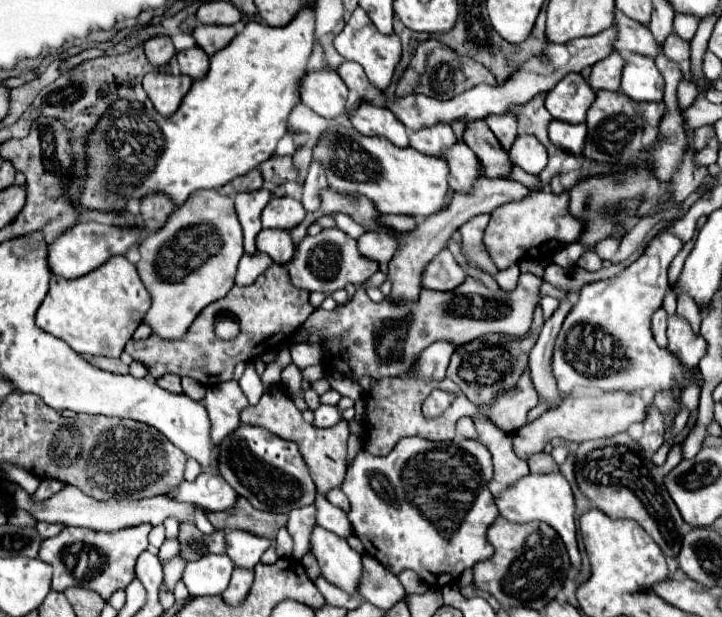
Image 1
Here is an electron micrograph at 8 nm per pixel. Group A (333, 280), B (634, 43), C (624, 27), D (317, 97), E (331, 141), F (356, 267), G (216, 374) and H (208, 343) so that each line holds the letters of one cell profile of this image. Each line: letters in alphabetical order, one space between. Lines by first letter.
A F
B C
D
E
G H

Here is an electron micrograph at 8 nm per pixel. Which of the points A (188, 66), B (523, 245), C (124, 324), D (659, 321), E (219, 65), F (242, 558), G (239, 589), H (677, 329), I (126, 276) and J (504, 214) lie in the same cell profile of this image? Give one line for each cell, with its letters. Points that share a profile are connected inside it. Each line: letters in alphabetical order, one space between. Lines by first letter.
A
B J
C I
D
E
F
G
H

